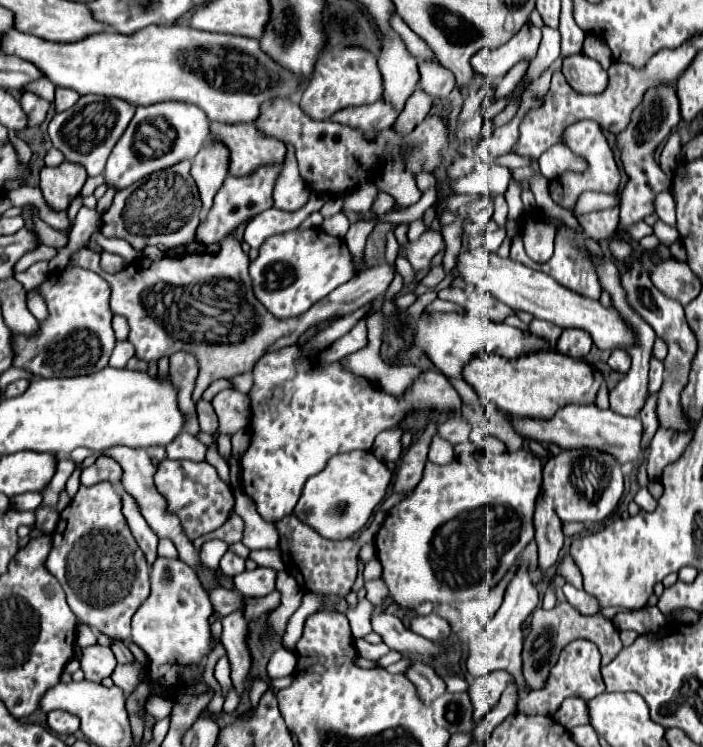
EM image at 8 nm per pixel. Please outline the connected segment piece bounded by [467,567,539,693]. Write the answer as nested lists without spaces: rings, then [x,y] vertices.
[[[521,567],[521,569],[517,569],[515,577],[509,581],[509,585],[505,589],[503,605],[499,607],[497,615],[487,625],[487,629],[483,629],[481,633],[477,633],[477,637],[471,639],[471,643],[469,643],[469,657],[467,657],[467,669],[469,669],[471,675],[483,677],[483,675],[487,675],[491,671],[503,669],[503,671],[509,671],[513,675],[516,684],[526,693],[529,692],[529,689],[522,675],[521,649],[523,649],[523,635],[521,635],[521,627],[527,621],[527,617],[539,605],[537,585],[531,579],[533,571],[535,571],[535,567]]]

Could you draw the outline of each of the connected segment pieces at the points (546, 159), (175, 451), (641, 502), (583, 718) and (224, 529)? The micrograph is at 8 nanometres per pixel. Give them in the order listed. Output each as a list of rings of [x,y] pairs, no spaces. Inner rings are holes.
[[[553,145],[549,151],[545,151],[539,157],[539,169],[547,179],[555,179],[557,175],[561,175],[563,171],[569,169],[583,169],[585,163],[581,159],[577,159],[569,147],[565,145]]]
[[[181,433],[173,443],[167,447],[167,457],[169,459],[191,459],[191,461],[205,461],[207,455],[207,445],[203,445],[197,437],[189,433]]]
[[[641,487],[641,489],[639,489],[639,493],[635,495],[635,503],[637,503],[641,509],[645,509],[645,511],[653,511],[653,509],[657,507],[657,501],[651,497],[651,493],[647,491],[647,487]]]
[[[565,699],[559,711],[555,713],[555,719],[563,723],[567,729],[577,725],[589,725],[589,709],[582,699]]]
[[[231,511],[231,515],[227,517],[227,521],[219,529],[207,533],[205,539],[223,539],[227,543],[237,543],[237,541],[243,539],[243,531],[245,531],[243,519],[235,511]]]

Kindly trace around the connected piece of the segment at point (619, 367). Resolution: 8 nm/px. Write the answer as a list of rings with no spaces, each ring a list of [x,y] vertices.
[[[615,349],[615,351],[611,353],[611,357],[609,357],[607,363],[609,363],[611,369],[615,369],[615,371],[619,371],[619,373],[627,373],[627,371],[631,369],[631,357],[629,357],[629,353],[623,351],[623,349]]]

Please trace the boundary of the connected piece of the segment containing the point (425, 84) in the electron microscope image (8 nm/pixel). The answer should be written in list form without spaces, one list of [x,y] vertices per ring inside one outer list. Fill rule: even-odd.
[[[435,57],[419,63],[419,73],[421,87],[435,99],[443,99],[455,89],[455,75],[451,75],[451,69],[441,67],[441,63]]]

